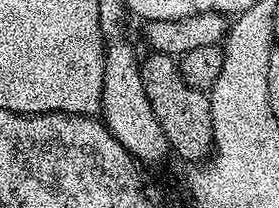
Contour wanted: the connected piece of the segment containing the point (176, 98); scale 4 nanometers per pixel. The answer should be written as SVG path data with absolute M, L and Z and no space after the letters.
M150 52L141 62L141 74L143 91L147 91L147 99L151 99L151 111L155 111L159 127L163 127L170 150L187 161L193 161L189 163L204 162L213 152L213 120L208 96L183 80L180 64L167 54Z

